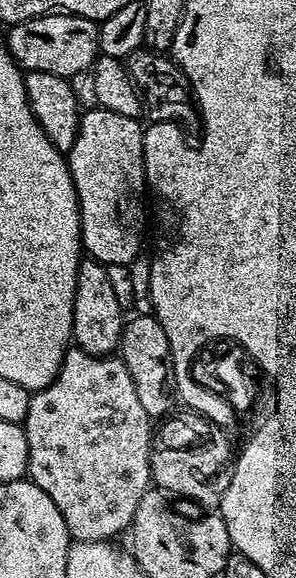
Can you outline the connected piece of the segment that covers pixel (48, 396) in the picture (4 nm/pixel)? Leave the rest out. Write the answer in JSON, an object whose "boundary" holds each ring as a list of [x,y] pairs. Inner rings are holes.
{"boundary":[[[78,348],[66,350],[65,361],[61,363],[61,370],[58,372],[57,378],[51,385],[46,386],[44,390],[36,391],[30,397],[29,411],[23,425],[27,436],[27,448],[29,449],[28,477],[36,486],[43,488],[43,492],[47,492],[47,496],[51,496],[51,500],[55,500],[55,508],[59,508],[59,512],[65,521],[65,527],[69,529],[70,535],[76,541],[103,542],[113,540],[113,537],[120,530],[128,531],[132,527],[135,508],[139,504],[141,495],[145,493],[151,482],[149,477],[149,456],[151,453],[149,425],[151,425],[151,419],[149,413],[143,408],[143,404],[139,404],[139,396],[135,396],[135,384],[127,372],[127,368],[122,364],[120,357],[97,357],[89,355]]]}

